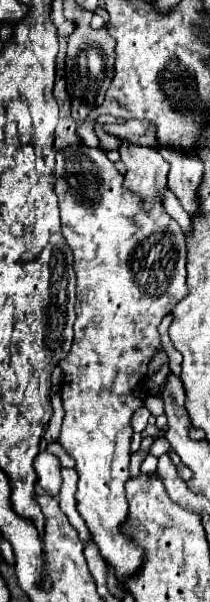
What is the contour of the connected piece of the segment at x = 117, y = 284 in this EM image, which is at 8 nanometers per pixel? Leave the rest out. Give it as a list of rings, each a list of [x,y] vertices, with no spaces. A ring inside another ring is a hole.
[[[70,145],[64,147],[60,151],[56,151],[56,195],[58,195],[58,205],[60,205],[60,217],[62,217],[62,235],[66,239],[66,243],[70,245],[72,253],[74,253],[74,271],[78,277],[78,287],[76,287],[76,323],[74,323],[74,343],[72,349],[68,351],[66,359],[62,359],[58,365],[64,371],[64,381],[62,381],[62,389],[60,389],[60,397],[64,403],[64,423],[62,423],[62,431],[58,437],[58,443],[64,447],[64,451],[74,459],[76,463],[76,471],[80,475],[78,479],[78,491],[76,491],[76,501],[78,501],[78,511],[84,517],[90,533],[92,533],[92,541],[100,547],[100,553],[104,557],[104,561],[108,565],[112,565],[116,569],[116,577],[120,579],[120,583],[124,583],[132,573],[136,573],[136,569],[140,569],[140,561],[142,561],[142,549],[136,547],[128,537],[124,537],[120,533],[120,525],[126,519],[128,513],[128,505],[126,505],[126,497],[124,497],[124,483],[128,481],[128,463],[130,463],[130,437],[132,437],[132,427],[130,427],[130,417],[136,409],[142,407],[142,399],[132,395],[132,389],[144,379],[146,379],[146,365],[152,359],[152,353],[156,349],[162,349],[160,339],[158,339],[158,331],[156,327],[160,325],[162,317],[166,313],[170,313],[174,309],[174,305],[186,297],[188,287],[186,287],[186,237],[182,233],[182,229],[178,227],[176,221],[172,221],[164,207],[152,207],[150,215],[142,215],[142,207],[140,207],[140,197],[136,197],[134,193],[130,193],[124,185],[124,177],[118,173],[118,169],[114,167],[114,163],[106,157],[106,153],[100,147],[86,147],[86,145]]]

